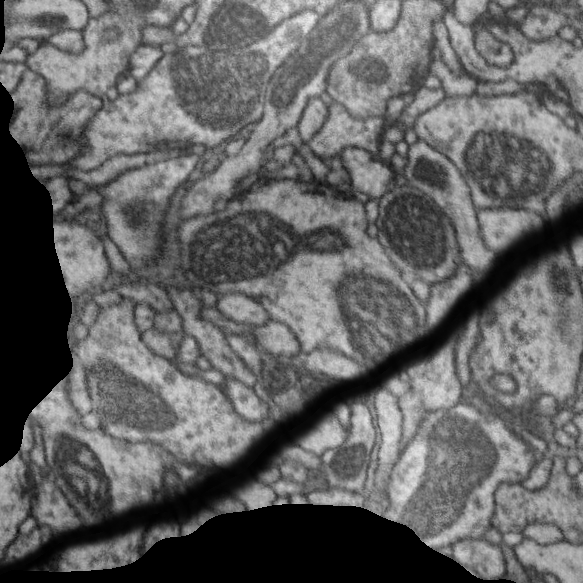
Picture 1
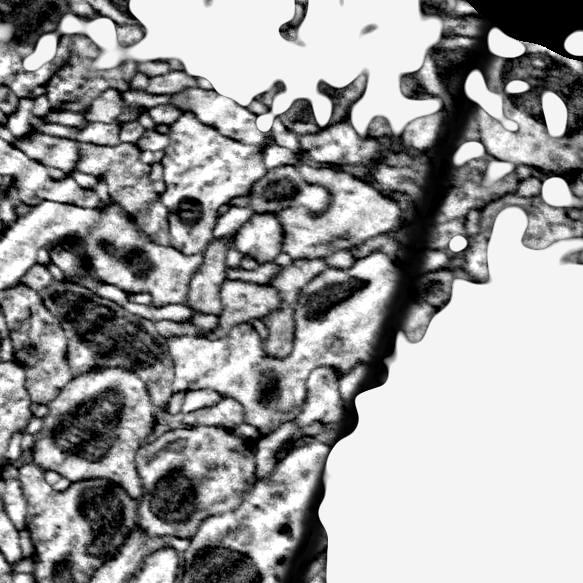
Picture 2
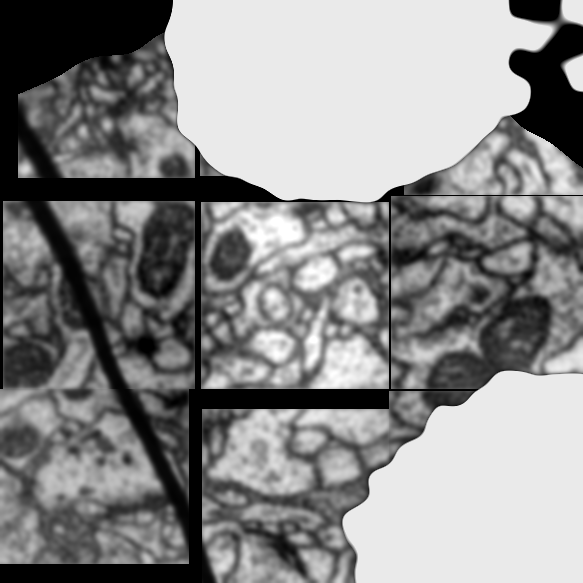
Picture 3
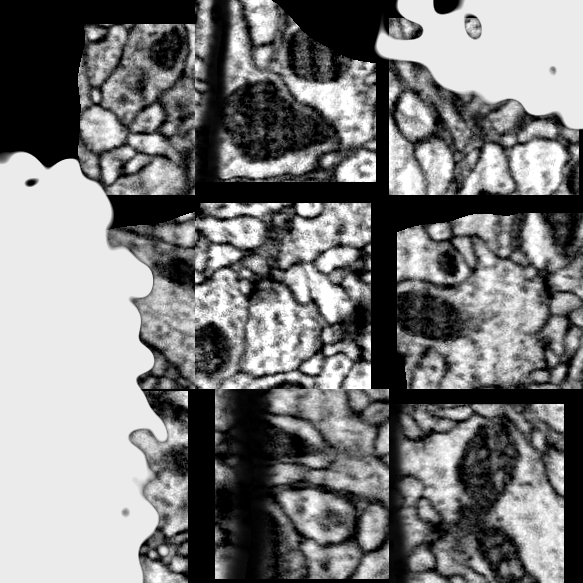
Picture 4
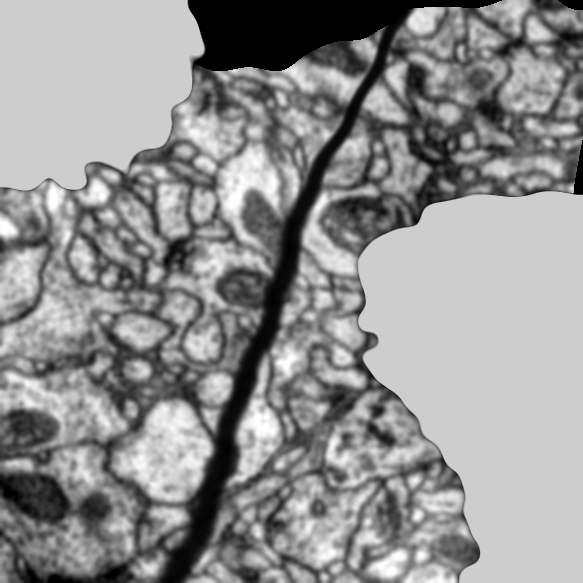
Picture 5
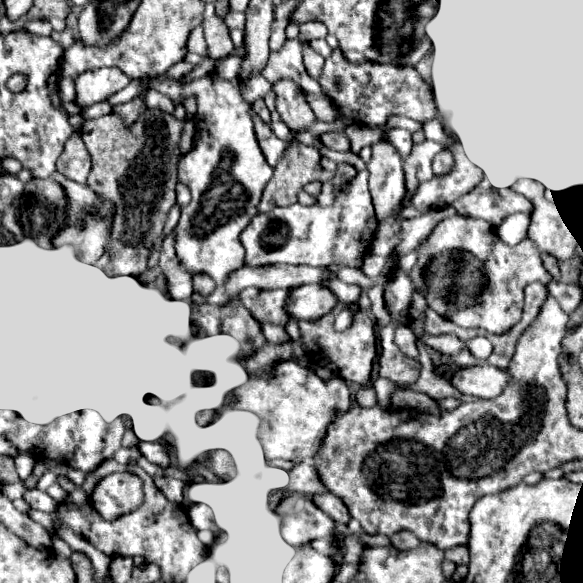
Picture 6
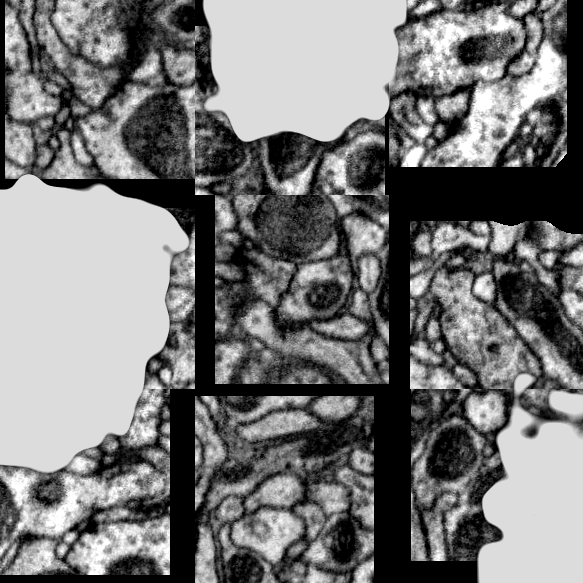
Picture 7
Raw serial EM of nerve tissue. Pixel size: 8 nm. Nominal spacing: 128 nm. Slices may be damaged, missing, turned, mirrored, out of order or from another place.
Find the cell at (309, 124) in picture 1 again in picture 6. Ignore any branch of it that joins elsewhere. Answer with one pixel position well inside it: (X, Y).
(288, 276)

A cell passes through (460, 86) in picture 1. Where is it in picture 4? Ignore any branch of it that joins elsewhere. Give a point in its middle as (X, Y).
(337, 256)

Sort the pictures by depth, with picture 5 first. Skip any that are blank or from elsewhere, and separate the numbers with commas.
5, 3, 6, 2, 4, 7, 1

